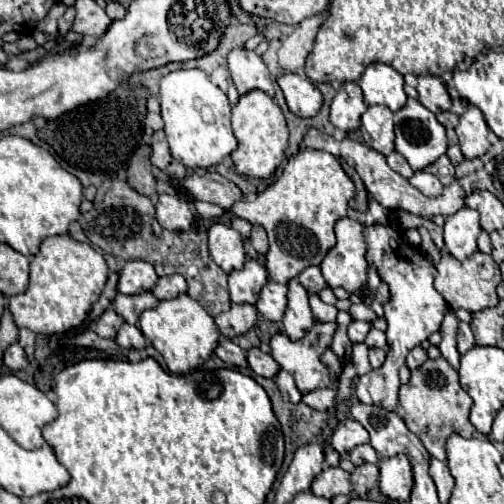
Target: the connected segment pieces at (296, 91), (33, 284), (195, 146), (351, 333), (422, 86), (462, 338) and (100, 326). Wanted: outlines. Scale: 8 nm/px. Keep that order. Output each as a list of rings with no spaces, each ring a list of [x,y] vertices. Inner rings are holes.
[[[284,72],[278,76],[278,86],[286,96],[286,104],[290,112],[294,112],[296,116],[308,118],[320,110],[322,94],[310,80],[294,72]]]
[[[68,234],[52,236],[52,238],[46,238],[40,244],[38,254],[32,256],[32,260],[30,260],[30,284],[28,284],[28,290],[24,294],[10,296],[8,310],[12,312],[14,324],[18,328],[28,328],[28,330],[32,330],[36,334],[62,334],[62,332],[66,332],[66,330],[70,330],[70,328],[74,328],[74,326],[84,322],[90,306],[102,294],[106,278],[108,278],[108,266],[104,262],[104,258],[90,244],[76,242]]]
[[[176,70],[166,74],[160,82],[160,106],[172,158],[186,168],[218,166],[236,150],[228,96],[202,70]]]
[[[352,322],[348,326],[348,338],[354,342],[354,344],[360,344],[366,334],[370,332],[370,322]]]
[[[418,76],[418,102],[430,112],[446,112],[452,106],[452,100],[444,88],[444,82],[438,76]]]
[[[460,322],[460,324],[458,324],[458,352],[464,354],[464,352],[468,352],[474,344],[476,344],[476,342],[474,342],[474,334],[472,334],[472,330],[470,330],[470,324]]]
[[[108,308],[94,324],[94,332],[100,336],[100,338],[114,338],[118,328],[124,324],[124,320],[112,310]]]

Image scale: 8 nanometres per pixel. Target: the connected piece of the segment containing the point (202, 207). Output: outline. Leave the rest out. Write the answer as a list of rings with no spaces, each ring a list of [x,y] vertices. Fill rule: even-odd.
[[[192,200],[192,204],[196,206],[196,210],[200,212],[200,216],[204,218],[218,218],[224,214],[222,208],[218,208],[216,204],[208,204],[208,202],[200,202],[200,200]]]

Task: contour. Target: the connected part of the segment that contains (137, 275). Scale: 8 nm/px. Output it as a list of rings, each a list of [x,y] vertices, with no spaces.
[[[128,260],[118,278],[118,292],[120,294],[142,294],[154,288],[158,276],[152,264],[144,260]]]

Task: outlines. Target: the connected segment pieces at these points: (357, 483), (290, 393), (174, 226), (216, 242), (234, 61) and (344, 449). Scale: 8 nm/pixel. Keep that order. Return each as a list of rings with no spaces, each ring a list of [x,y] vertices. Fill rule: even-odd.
[[[360,464],[356,470],[350,474],[352,490],[360,496],[366,498],[368,490],[372,490],[378,484],[378,466],[376,464]]]
[[[280,370],[280,372],[276,374],[274,380],[276,380],[276,384],[278,384],[280,394],[282,394],[284,400],[290,400],[292,404],[298,404],[298,402],[301,402],[302,394],[300,394],[300,390],[298,390],[296,384],[294,384],[292,374],[288,374],[286,370]]]
[[[160,194],[156,202],[156,220],[166,230],[188,230],[194,216],[188,200],[176,194]]]
[[[214,222],[208,228],[208,248],[210,248],[210,258],[226,274],[240,270],[244,266],[244,244],[240,232],[234,230],[230,224]]]
[[[244,46],[230,50],[228,70],[240,96],[250,90],[262,90],[268,96],[274,96],[274,82],[270,78],[270,72],[254,50],[248,50]]]
[[[352,418],[338,422],[338,426],[330,438],[332,448],[338,450],[340,456],[346,456],[352,448],[356,448],[358,444],[366,444],[366,442],[368,442],[368,432],[362,428],[360,422],[356,422]]]

